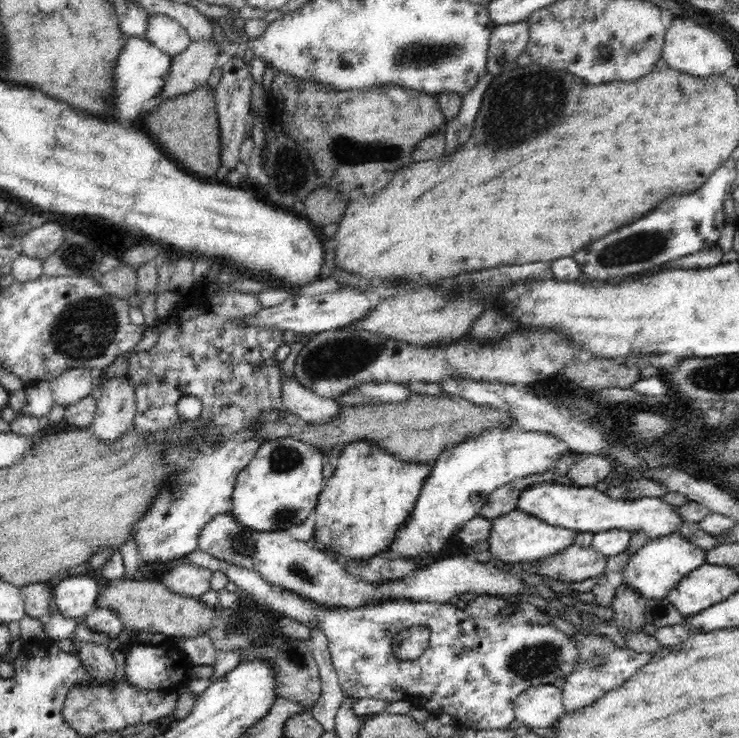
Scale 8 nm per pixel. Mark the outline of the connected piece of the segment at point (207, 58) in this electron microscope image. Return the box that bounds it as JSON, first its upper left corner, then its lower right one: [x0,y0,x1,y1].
[146,40,220,111]

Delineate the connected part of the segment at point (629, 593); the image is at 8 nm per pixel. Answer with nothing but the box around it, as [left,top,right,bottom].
[610,584,647,636]

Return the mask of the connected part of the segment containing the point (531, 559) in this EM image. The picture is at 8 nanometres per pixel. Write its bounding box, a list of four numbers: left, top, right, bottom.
[488,509,578,564]

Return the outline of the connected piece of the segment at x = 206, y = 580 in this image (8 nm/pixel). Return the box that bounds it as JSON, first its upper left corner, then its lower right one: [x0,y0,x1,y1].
[162,564,213,598]

